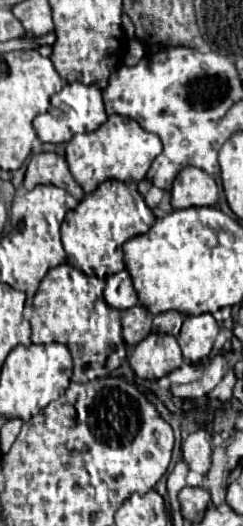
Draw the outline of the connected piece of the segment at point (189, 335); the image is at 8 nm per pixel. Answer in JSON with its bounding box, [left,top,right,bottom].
[177,313,219,363]

